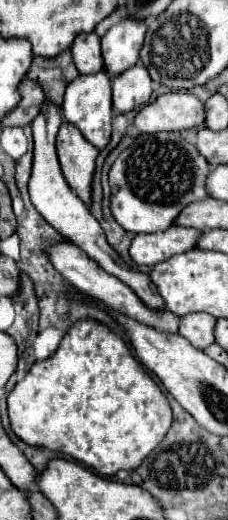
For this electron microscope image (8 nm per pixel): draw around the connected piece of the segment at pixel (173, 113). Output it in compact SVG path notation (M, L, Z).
M186 91L164 93L136 115L134 127L140 133L200 129L204 127L204 103Z

